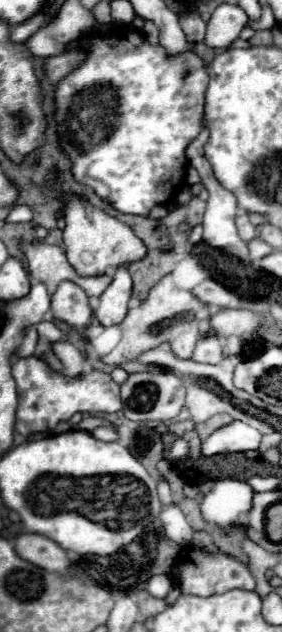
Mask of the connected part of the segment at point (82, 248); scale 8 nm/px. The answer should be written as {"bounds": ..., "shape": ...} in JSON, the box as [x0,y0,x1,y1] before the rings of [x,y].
{"bounds":[63,195,147,275],"shape":[[[73,195],[65,199],[65,223],[67,227],[63,231],[63,243],[67,249],[67,259],[73,263],[73,269],[79,275],[107,275],[117,267],[147,257],[147,247],[125,223]]]}

